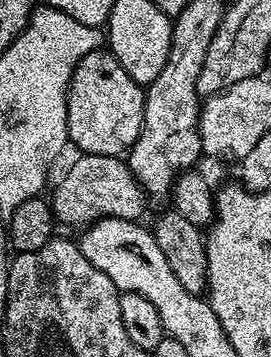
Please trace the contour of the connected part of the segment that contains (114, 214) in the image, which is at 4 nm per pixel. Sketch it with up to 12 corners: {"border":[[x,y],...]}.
{"border":[[85,153],[49,194],[56,223],[142,219],[122,157]]}

